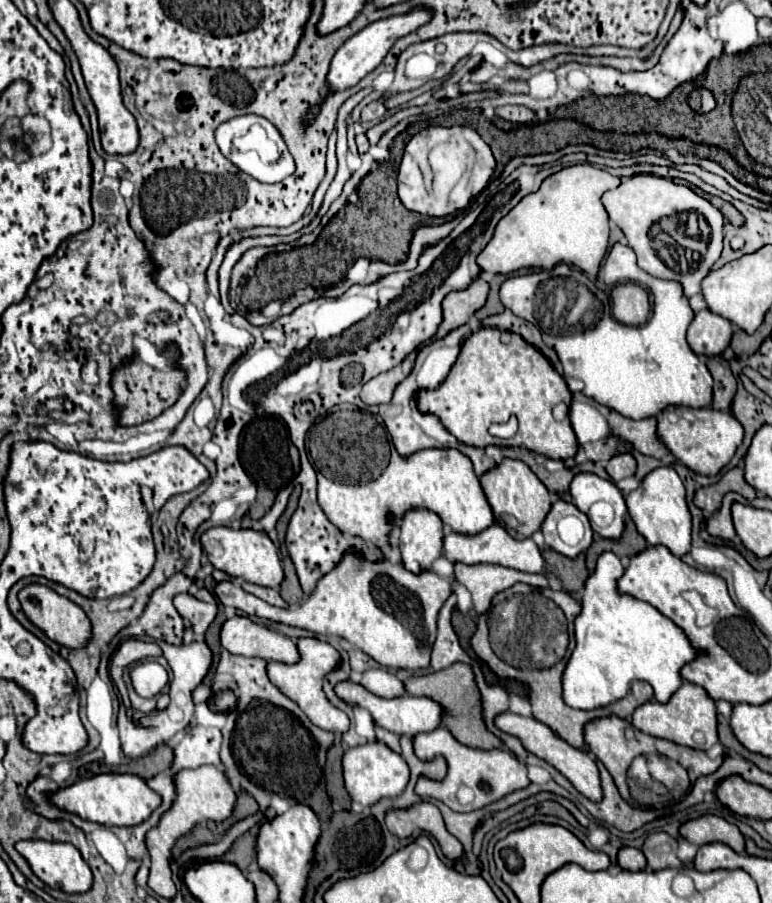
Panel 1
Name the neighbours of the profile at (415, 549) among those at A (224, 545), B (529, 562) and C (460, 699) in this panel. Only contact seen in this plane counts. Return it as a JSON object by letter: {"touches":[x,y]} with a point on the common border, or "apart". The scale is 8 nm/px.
{"A":"apart","B":{"touches":[442,542]},"C":"apart"}

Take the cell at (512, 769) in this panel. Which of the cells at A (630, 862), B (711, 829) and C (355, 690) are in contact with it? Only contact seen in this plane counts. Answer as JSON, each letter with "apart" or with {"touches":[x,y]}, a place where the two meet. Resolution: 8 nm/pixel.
{"A":"apart","B":"apart","C":{"touches":[426,732]}}

